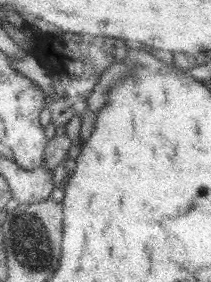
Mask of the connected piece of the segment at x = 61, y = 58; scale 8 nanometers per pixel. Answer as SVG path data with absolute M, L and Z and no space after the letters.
M70 32L52 35L40 33L30 42L31 48L24 50L24 56L28 53L36 55L42 67L47 70L52 79L54 93L46 93L46 107L51 112L51 123L55 126L66 125L74 115L81 115L88 107L88 97L96 88L102 73L110 65L128 57L128 48L125 40L106 36L80 35Z

